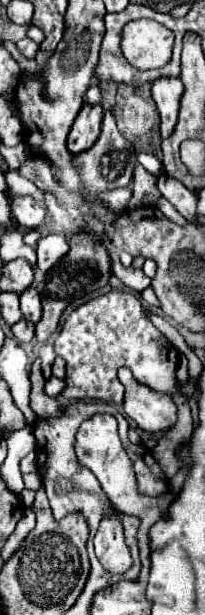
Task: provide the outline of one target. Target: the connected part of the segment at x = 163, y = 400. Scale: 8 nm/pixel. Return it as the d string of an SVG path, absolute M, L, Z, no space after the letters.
M130 369L118 371L120 383L126 387L124 413L148 433L168 431L176 423L176 405L166 393L156 393L150 387L138 383Z

